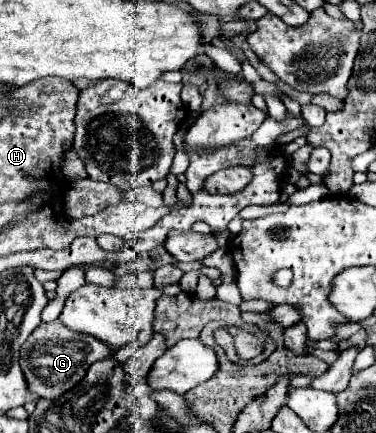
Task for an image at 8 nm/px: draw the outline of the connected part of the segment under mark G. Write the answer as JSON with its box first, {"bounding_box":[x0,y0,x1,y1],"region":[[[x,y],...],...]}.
{"bounding_box":[21,319,111,399],"region":[[[59,319],[51,321],[51,323],[41,323],[31,335],[29,339],[23,343],[21,347],[21,369],[27,381],[27,387],[31,389],[31,393],[39,395],[41,399],[59,399],[65,391],[69,391],[71,387],[75,387],[87,373],[87,369],[107,357],[111,353],[111,349],[91,337],[91,335],[83,335],[83,333],[75,333],[71,329],[67,329]]]}

